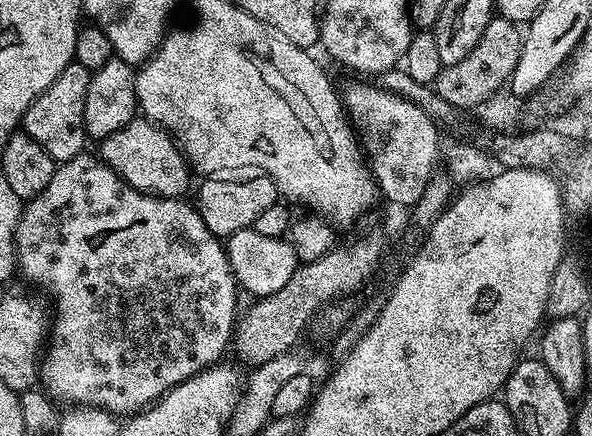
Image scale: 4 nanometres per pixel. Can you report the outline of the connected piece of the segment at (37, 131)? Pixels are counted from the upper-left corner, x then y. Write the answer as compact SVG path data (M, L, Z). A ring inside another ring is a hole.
M72 61L57 75L57 79L25 111L21 122L22 132L29 134L56 163L71 161L84 152L89 138L85 131L85 91L89 91L89 79L92 70L81 67L81 63Z

